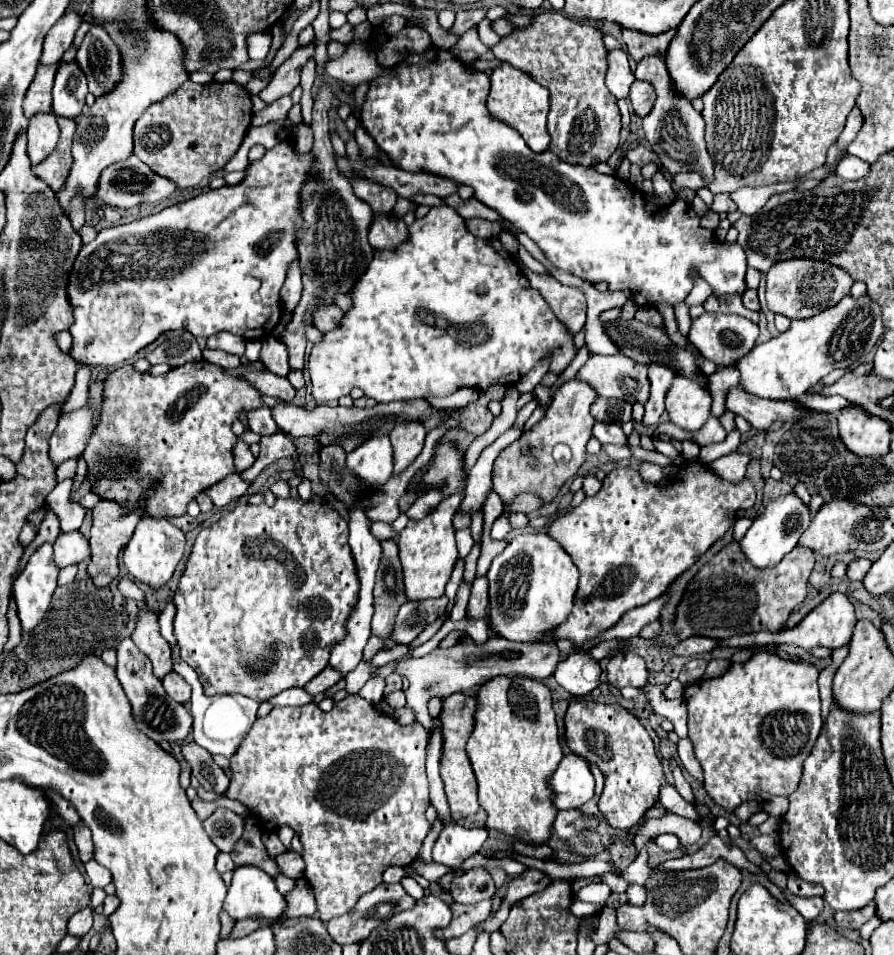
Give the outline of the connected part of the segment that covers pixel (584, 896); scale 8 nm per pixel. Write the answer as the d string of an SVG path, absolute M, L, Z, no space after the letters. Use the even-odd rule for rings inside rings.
M589 883L589 885L581 887L577 893L573 893L573 897L577 901L595 903L595 905L605 905L609 895L611 895L611 889L607 883Z

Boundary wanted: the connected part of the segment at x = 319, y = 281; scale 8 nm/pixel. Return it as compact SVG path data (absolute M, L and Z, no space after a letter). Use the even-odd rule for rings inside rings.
M323 81L315 93L315 107L313 107L313 155L317 157L317 171L319 177L305 185L301 191L301 209L305 225L299 233L299 263L303 273L303 297L293 311L293 319L287 325L283 335L283 343L289 349L289 363L291 369L303 369L303 357L307 347L305 331L313 325L313 315L321 305L335 305L337 293L351 293L357 279L367 271L375 249L367 241L369 227L375 219L371 207L353 195L353 187L349 179L339 171L335 151L329 139L329 125L327 125L327 111L331 107L339 107L339 99L333 93L331 81Z

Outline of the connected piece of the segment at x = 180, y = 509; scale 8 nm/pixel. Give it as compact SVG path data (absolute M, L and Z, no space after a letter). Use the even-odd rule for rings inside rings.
M209 361L187 363L169 369L159 377L137 373L129 363L121 365L111 371L105 381L101 421L83 453L89 467L87 477L93 485L91 491L101 499L113 499L119 503L135 503L143 493L147 497L145 515L183 515L189 501L235 471L233 443L237 443L237 437L233 435L231 425L239 421L241 413L249 413L259 407L263 407L263 395L247 379L229 375L223 367ZM155 479L159 479L159 489L147 491Z

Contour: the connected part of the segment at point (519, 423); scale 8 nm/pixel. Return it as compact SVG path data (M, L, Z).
M536 398L524 405L518 412L517 412L517 419L514 422L514 428L523 429L526 421L529 419L535 408L537 407L537 400Z

